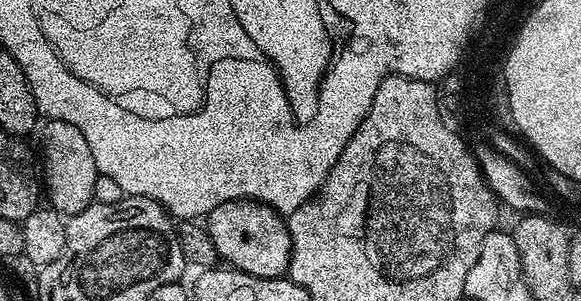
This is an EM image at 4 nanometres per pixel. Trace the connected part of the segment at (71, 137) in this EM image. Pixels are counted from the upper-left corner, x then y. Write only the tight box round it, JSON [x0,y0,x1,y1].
[42,119,99,218]

